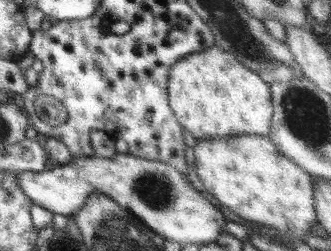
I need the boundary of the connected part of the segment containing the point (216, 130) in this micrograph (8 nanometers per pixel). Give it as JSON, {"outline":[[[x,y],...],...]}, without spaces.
{"outline":[[[219,46],[187,54],[169,68],[168,102],[175,118],[183,129],[189,130],[196,139],[235,134],[269,135],[274,107],[270,85],[255,70],[243,65],[233,54]]]}

